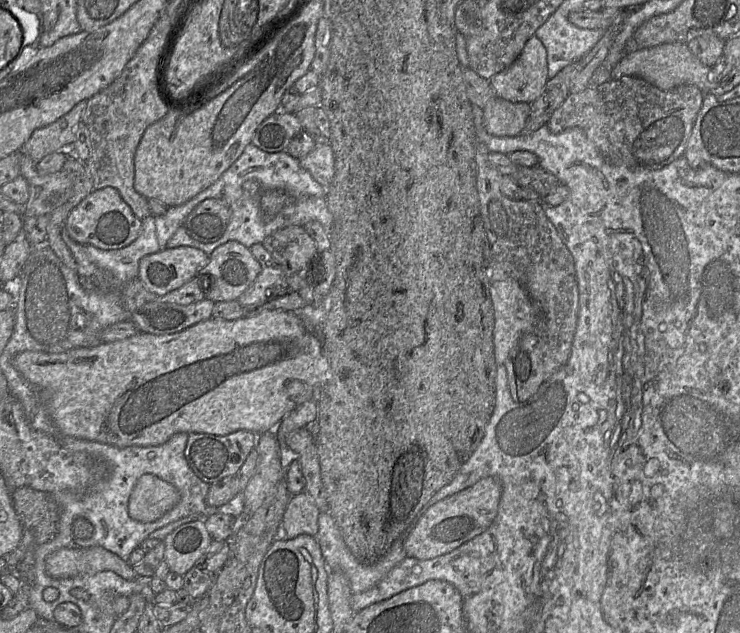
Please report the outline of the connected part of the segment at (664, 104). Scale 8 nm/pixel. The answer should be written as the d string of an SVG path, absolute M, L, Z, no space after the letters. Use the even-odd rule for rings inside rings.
M625 75L569 94L546 125L554 134L580 128L613 165L656 170L684 154L704 97L693 84L662 90L641 77Z

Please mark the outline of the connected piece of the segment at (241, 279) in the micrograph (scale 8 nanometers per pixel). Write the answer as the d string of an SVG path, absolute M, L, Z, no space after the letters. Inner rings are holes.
M237 241L226 242L217 247L209 256L207 266L198 277L198 282L205 291L205 298L212 302L237 300L255 281L261 267L249 248Z

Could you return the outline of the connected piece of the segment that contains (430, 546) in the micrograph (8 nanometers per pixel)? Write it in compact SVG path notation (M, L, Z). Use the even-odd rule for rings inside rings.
M485 477L437 502L422 512L404 535L404 550L407 557L419 560L432 559L447 554L482 534L496 519L501 496L501 482L494 477Z

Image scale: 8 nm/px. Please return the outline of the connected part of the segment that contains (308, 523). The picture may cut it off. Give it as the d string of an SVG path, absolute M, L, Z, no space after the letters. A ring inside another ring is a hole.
M307 493L291 495L283 513L279 537L293 539L299 535L309 535L315 538L319 511Z

